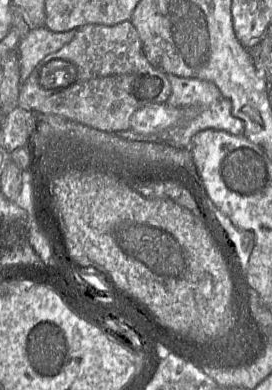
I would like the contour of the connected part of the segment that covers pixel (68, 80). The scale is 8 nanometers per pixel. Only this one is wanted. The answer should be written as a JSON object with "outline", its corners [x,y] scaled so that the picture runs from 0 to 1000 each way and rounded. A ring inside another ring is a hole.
{"outline":[[[463,51],[426,64],[320,62],[287,72],[272,97],[250,113],[228,121],[217,131],[169,144],[147,156],[107,197],[77,215],[66,272],[129,290],[228,297],[371,336],[438,338],[478,331],[478,303],[500,282],[566,264],[607,264],[618,256],[629,233],[629,215],[614,192],[544,156],[529,138],[504,77],[478,51]]]}

